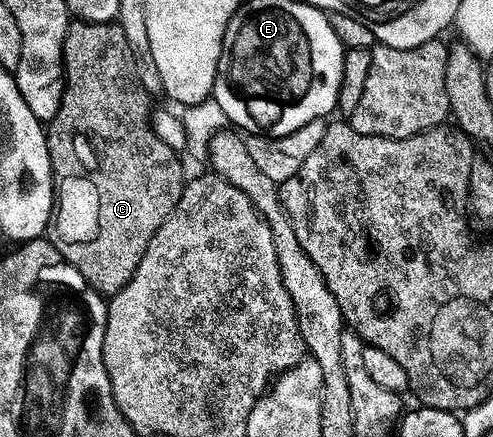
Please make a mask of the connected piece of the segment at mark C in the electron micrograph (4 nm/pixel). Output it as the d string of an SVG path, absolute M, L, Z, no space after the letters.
M78 20L74 21L65 40L64 81L65 92L62 96L62 104L58 115L47 126L53 177L56 189L59 191L59 201L55 206L55 230L57 226L55 245L66 261L82 274L84 280L93 290L102 296L112 296L123 292L123 288L127 288L127 284L131 284L139 264L143 264L143 256L147 256L147 248L151 248L151 240L157 235L159 228L163 228L163 224L167 224L171 212L175 212L175 208L179 204L187 185L185 166L181 163L180 156L153 131L153 122L149 119L149 113L153 110L152 104L149 103L151 95L147 88L144 87L143 80L140 79L136 58L132 54L131 47L127 42L127 36L124 35L121 25L112 22L87 23Z

